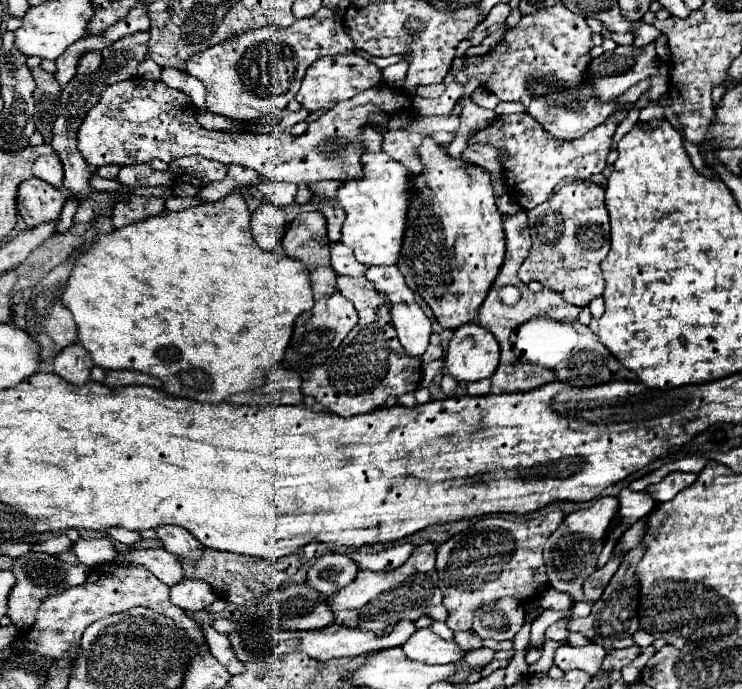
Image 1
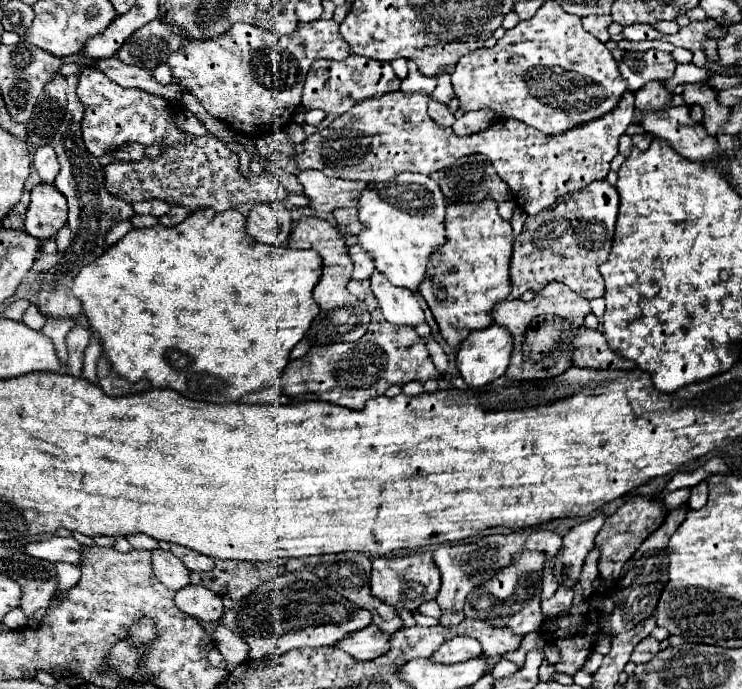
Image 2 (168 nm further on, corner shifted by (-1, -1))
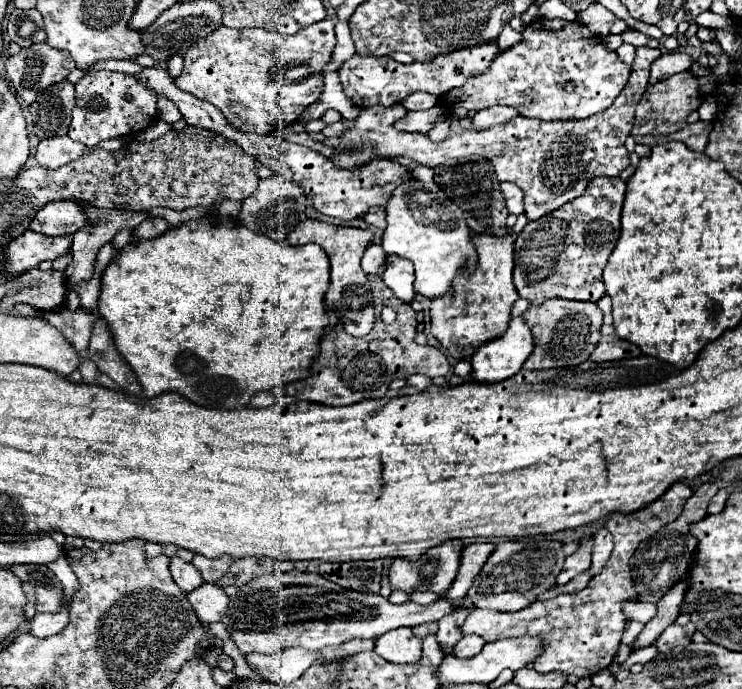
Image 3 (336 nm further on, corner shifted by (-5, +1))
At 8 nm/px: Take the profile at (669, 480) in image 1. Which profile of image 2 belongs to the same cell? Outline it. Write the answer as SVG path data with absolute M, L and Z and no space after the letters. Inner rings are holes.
M701 482L701 484L697 484L697 486L691 488L691 498L689 498L687 504L689 504L693 510L699 510L699 508L703 508L703 506L707 504L707 494L709 494L707 482Z

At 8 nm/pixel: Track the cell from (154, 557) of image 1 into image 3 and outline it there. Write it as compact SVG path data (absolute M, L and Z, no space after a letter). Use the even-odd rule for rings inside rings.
M173 556L173 558L171 558L169 570L171 570L171 576L173 576L175 584L177 584L183 592L191 592L191 590L195 590L197 586L203 584L203 578L201 578L199 570L197 570L191 562L181 560L179 556Z

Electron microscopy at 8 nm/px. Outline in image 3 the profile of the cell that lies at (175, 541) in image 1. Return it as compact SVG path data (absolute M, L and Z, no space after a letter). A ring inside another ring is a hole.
M195 554L195 558L191 560L191 564L201 572L205 582L217 582L227 572L231 562L233 562L231 556L221 556L221 558L211 560L211 558L205 558L199 554Z

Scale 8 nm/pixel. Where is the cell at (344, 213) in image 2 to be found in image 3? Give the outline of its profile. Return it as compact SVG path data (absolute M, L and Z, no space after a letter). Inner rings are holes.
M373 206L365 216L363 220L369 224L369 226L375 226L375 228L385 228L385 208L383 206Z

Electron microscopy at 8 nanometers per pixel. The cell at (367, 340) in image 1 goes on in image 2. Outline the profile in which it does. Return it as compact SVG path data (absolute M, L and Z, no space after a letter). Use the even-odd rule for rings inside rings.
M351 280L347 286L355 296L365 300L371 312L371 324L361 340L357 342L337 342L323 346L323 366L319 366L319 346L313 346L303 358L291 360L277 388L297 400L323 400L329 404L359 410L369 398L383 396L393 384L403 386L411 380L427 382L431 378L441 378L441 372L433 366L427 346L421 342L413 326L395 326L383 320L383 314L375 302L369 280Z

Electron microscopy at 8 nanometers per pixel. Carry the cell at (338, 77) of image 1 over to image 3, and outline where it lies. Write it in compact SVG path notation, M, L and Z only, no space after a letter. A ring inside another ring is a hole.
M491 42L491 44L479 44L479 46L455 50L451 54L433 58L427 64L413 62L409 66L399 64L389 56L375 58L375 56L355 54L343 62L343 66L337 70L337 76L343 86L345 96L351 100L353 106L357 106L357 108L369 108L375 104L393 106L393 104L403 102L403 98L407 98L411 92L417 92L417 90L429 92L435 96L443 96L447 90L451 90L455 86L463 86L469 76L485 72L497 52L499 52L499 46L495 42Z

